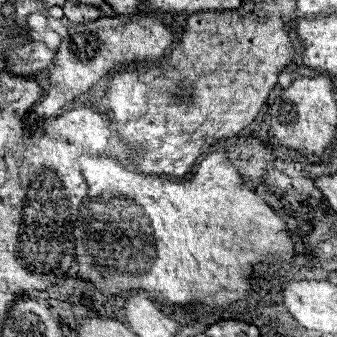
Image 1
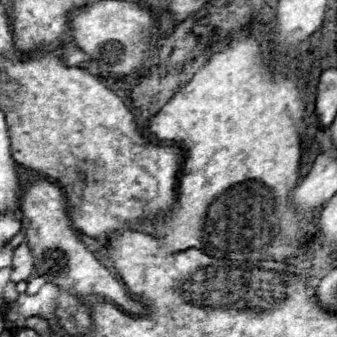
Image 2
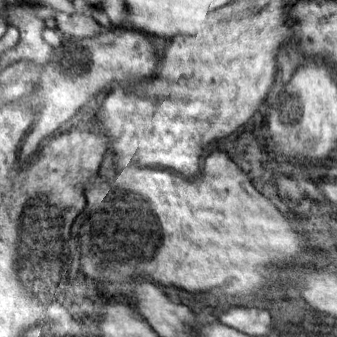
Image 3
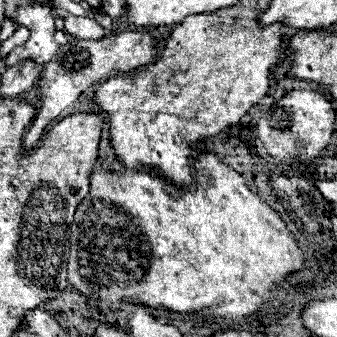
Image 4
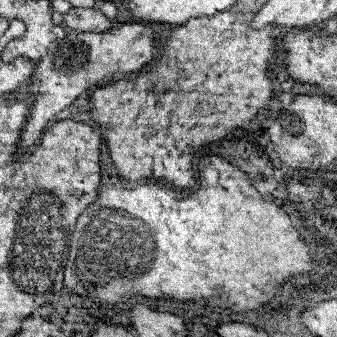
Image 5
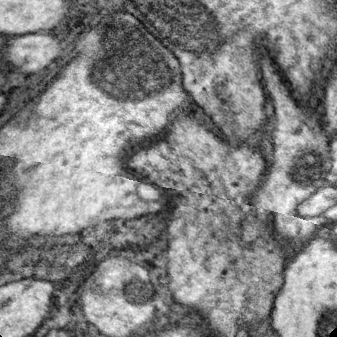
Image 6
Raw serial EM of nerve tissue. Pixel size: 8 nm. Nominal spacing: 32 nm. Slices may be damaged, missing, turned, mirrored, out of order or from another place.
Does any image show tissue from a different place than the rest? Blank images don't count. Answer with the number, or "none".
none

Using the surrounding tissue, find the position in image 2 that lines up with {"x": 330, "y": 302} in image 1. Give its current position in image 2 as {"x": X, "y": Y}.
{"x": 295, "y": 0}

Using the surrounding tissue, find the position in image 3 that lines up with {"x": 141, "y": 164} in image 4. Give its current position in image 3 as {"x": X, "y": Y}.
{"x": 155, "y": 165}

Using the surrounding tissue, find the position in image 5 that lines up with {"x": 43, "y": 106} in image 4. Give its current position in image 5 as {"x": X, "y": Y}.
{"x": 41, "y": 101}

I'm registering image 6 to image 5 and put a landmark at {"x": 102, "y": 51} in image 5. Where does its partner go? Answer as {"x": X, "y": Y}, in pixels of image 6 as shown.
{"x": 288, "y": 194}

